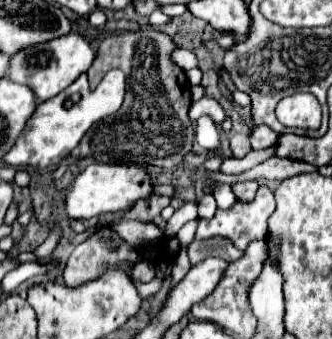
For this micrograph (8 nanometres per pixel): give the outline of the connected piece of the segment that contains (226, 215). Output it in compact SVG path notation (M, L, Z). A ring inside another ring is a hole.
M261 186L251 204L237 202L229 210L217 208L211 220L201 220L195 238L203 240L213 236L225 236L233 240L239 250L245 250L251 240L263 238L267 234L267 218L273 214L275 208L273 192L267 186Z

